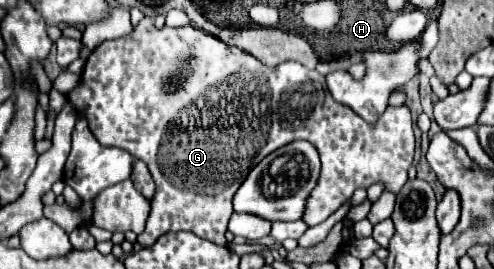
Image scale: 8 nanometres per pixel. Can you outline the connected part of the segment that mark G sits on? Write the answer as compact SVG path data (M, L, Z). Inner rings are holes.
M144 17L144 19L134 27L134 31L128 33L126 37L118 37L118 39L112 39L112 41L102 41L102 43L88 55L86 65L84 65L84 71L82 71L82 81L80 81L80 85L78 85L74 91L68 93L68 97L74 99L76 109L82 109L82 111L88 115L90 131L94 133L94 137L96 137L104 147L120 147L120 149L124 149L124 151L136 155L136 159L142 159L142 161L148 165L148 169L150 169L150 173L152 173L152 177L154 177L156 195L154 195L154 199L152 199L152 211L150 211L148 199L144 199L138 191L134 191L134 185L132 185L130 181L122 181L122 183L116 183L116 185L112 185L112 187L100 191L100 195L96 195L94 201L92 201L92 225L96 225L96 227L100 227L100 229L106 227L106 231L112 231L112 233L116 233L116 231L120 231L120 233L134 231L136 235L140 235L140 233L144 231L144 233L138 237L138 243L140 243L142 247L148 247L148 245L156 243L156 239L158 239L160 235L168 233L168 231L192 231L194 235L198 235L198 237L202 237L202 239L208 239L208 241L212 241L212 243L216 243L216 245L226 245L224 233L226 233L226 223L228 223L228 219L230 219L230 215L232 215L232 197L234 197L234 193L238 191L238 187L242 185L242 181L246 179L246 175L250 173L252 167L256 167L266 155L270 155L270 153L276 151L278 147L284 147L284 145L288 145L288 143L292 143L292 141L296 141L296 139L310 141L310 143L318 149L321 160L321 170L316 189L312 191L312 195L310 195L310 199L308 199L308 207L306 207L306 211L304 211L304 221L306 221L310 227L322 223L324 219L328 219L346 199L352 197L352 193L356 191L356 187L364 187L364 189L366 189L366 187L370 187L374 181L384 181L388 191L398 193L400 187L402 187L402 185L406 183L406 179L408 179L408 167L412 165L412 159L414 159L412 117L410 117L410 109L408 109L406 105L402 105L402 107L388 107L386 113L380 117L380 123L376 123L376 127L368 127L368 125L360 119L360 115L356 115L350 107L346 107L346 105L342 105L342 103L336 103L336 101L332 99L332 95L330 95L330 91L328 91L328 87L326 87L326 79L324 79L324 75L320 75L318 71L310 71L310 69L306 69L304 65L300 65L300 63L296 63L296 61L286 61L286 63L280 63L280 65L276 65L276 67L266 67L266 65L260 63L254 55L250 55L250 53L246 53L246 51L242 51L242 49L238 49L238 47L234 47L234 45L226 45L224 41L220 41L220 39L214 37L214 35L208 35L208 33L202 31L202 29L196 29L196 27L190 27L190 25L186 25L186 27L166 27L166 25L164 25L162 29L156 29L154 23L152 23L152 19L148 19L148 17ZM270 111L290 111L290 115L288 115L286 121L274 123L274 121L270 119ZM172 149L174 149L174 157L176 157L174 163L170 163L170 161L166 159L166 153L170 153Z

